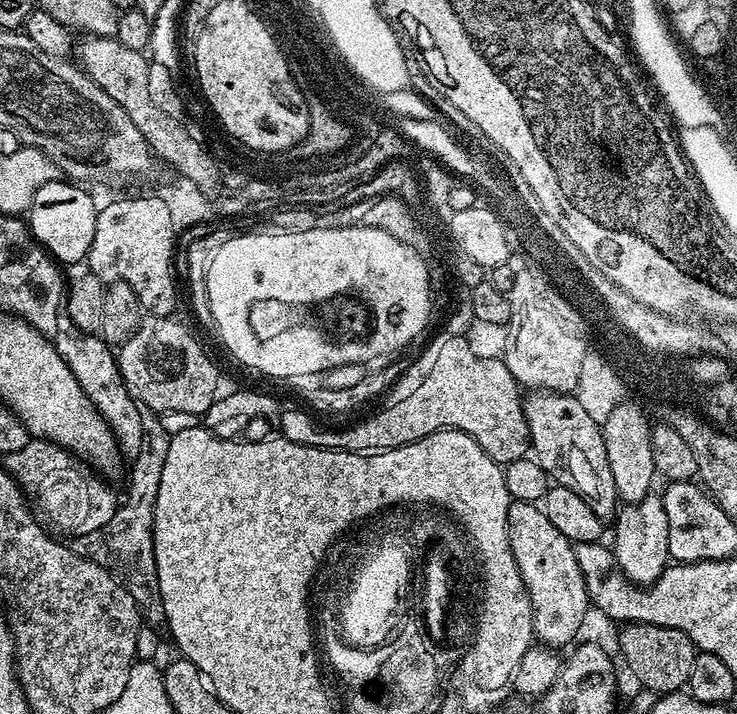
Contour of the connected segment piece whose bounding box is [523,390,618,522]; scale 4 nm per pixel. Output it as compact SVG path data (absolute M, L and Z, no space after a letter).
M532 390L523 397L523 402L530 452L542 466L542 470L546 470L556 484L573 488L587 502L590 510L598 514L601 522L611 521L618 511L618 497L614 486L614 474L610 471L610 458L606 454L604 430L597 417L585 409L583 400L577 400L572 394Z

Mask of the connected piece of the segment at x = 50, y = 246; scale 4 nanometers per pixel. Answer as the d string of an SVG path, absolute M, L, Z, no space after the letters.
M57 178L46 182L46 186L34 194L32 205L26 209L26 223L32 236L52 259L64 266L81 263L94 242L98 204L92 201L87 190L79 183Z

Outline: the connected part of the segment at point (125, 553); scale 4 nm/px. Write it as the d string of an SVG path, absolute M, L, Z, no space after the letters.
M144 414L141 422L144 437L141 440L141 448L130 460L132 462L132 477L128 480L128 497L123 497L117 512L110 519L110 522L106 523L106 526L101 526L98 530L93 530L89 533L73 535L67 541L67 545L70 550L74 550L74 554L78 554L95 564L100 564L107 572L112 573L134 598L141 617L149 625L160 626L164 624L164 607L160 601L160 592L156 588L158 586L158 566L154 558L152 527L154 526L154 510L156 509L156 499L158 498L158 485L162 482L162 469L166 466L166 453L170 450L170 433L164 429L164 421L159 415Z

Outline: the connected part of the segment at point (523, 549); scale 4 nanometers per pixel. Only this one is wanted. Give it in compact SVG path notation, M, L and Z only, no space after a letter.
M513 500L508 511L508 537L532 603L535 639L553 650L563 649L563 644L571 645L584 624L584 615L590 612L586 582L582 570L578 570L572 541L550 522L539 503L521 500Z

